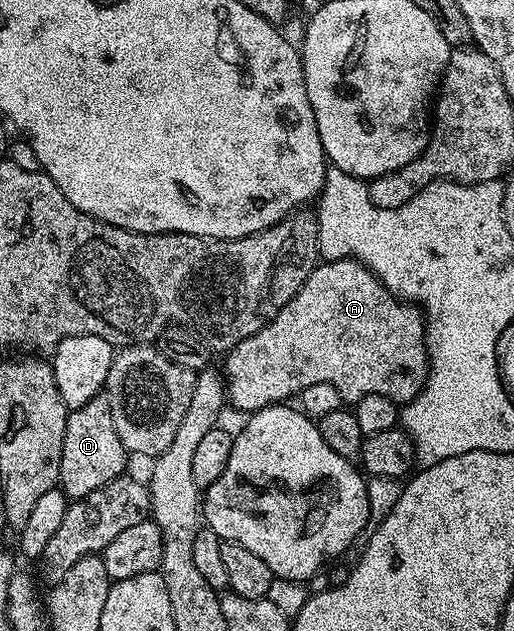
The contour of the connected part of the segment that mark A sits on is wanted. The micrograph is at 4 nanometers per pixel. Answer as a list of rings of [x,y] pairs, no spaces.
[[[341,258],[335,262],[323,261],[315,266],[308,276],[308,280],[304,280],[300,292],[296,292],[296,296],[292,296],[292,300],[288,300],[288,304],[284,304],[284,308],[280,308],[280,312],[276,312],[274,319],[264,328],[260,328],[260,332],[240,340],[236,346],[229,347],[227,354],[230,355],[226,358],[226,370],[224,369],[226,396],[231,407],[234,405],[236,409],[246,410],[245,412],[263,410],[265,406],[271,404],[285,403],[290,400],[293,394],[294,397],[301,395],[302,390],[308,388],[308,384],[332,384],[336,388],[336,392],[340,392],[342,401],[346,404],[359,402],[364,396],[372,396],[373,394],[388,396],[388,400],[405,404],[412,401],[422,391],[423,386],[426,385],[426,375],[428,373],[424,315],[421,309],[417,305],[394,297],[389,288],[363,262],[357,262],[354,258]]]

